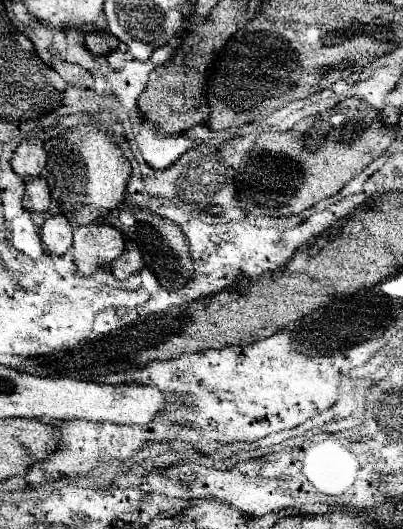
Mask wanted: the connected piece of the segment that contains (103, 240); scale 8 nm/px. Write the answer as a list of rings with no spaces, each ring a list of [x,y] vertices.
[[[96,224],[96,228],[82,226],[74,232],[74,264],[84,276],[94,276],[96,270],[106,268],[120,252],[124,252],[124,236],[108,224]]]

